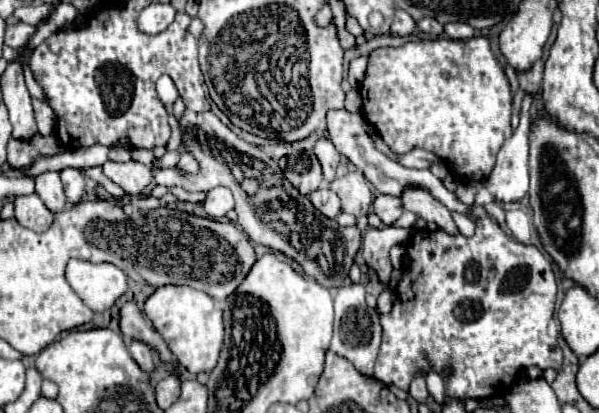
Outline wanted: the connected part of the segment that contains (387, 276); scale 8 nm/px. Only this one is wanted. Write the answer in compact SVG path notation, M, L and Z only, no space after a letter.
M385 227L383 231L371 229L363 233L363 249L361 255L369 269L377 273L377 279L383 283L385 289L389 289L393 265L389 261L389 249L401 241L407 241L411 235L411 229L401 227Z

